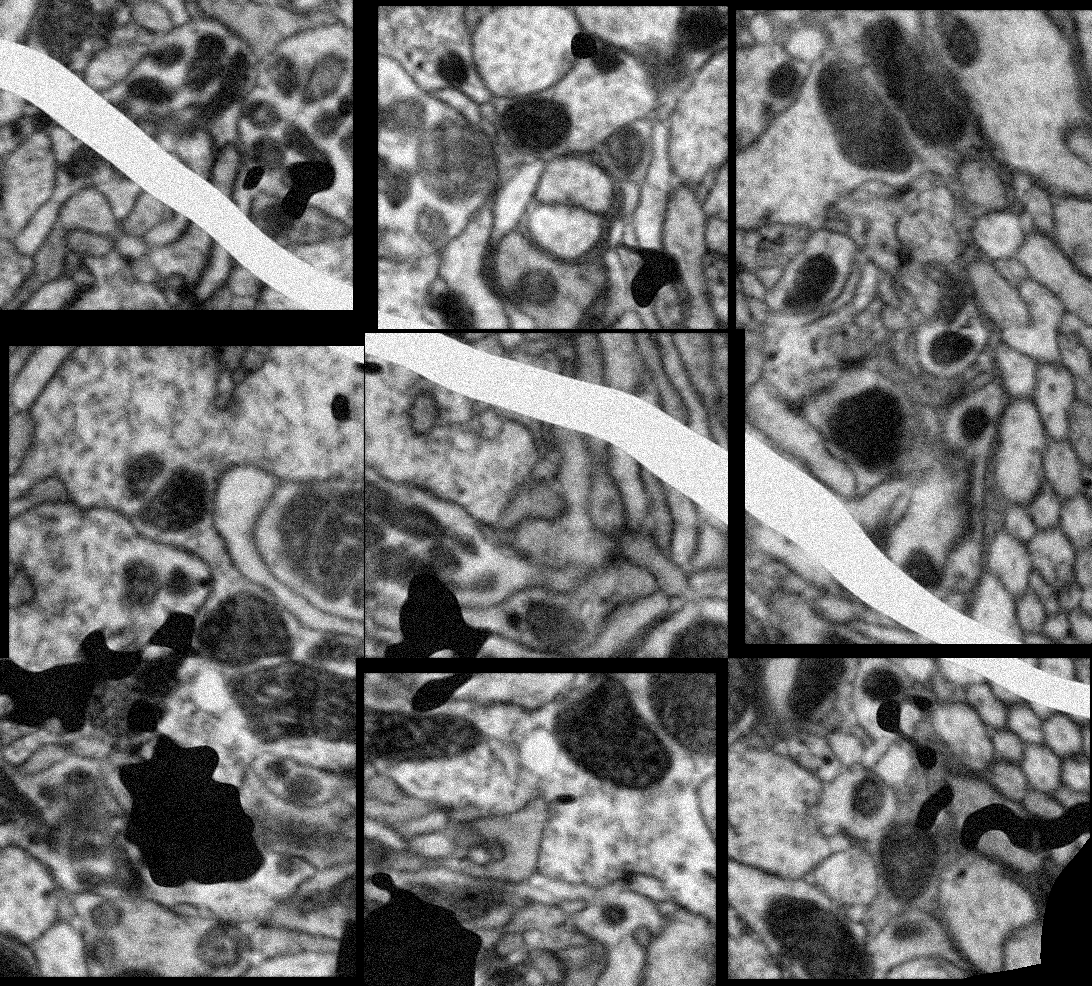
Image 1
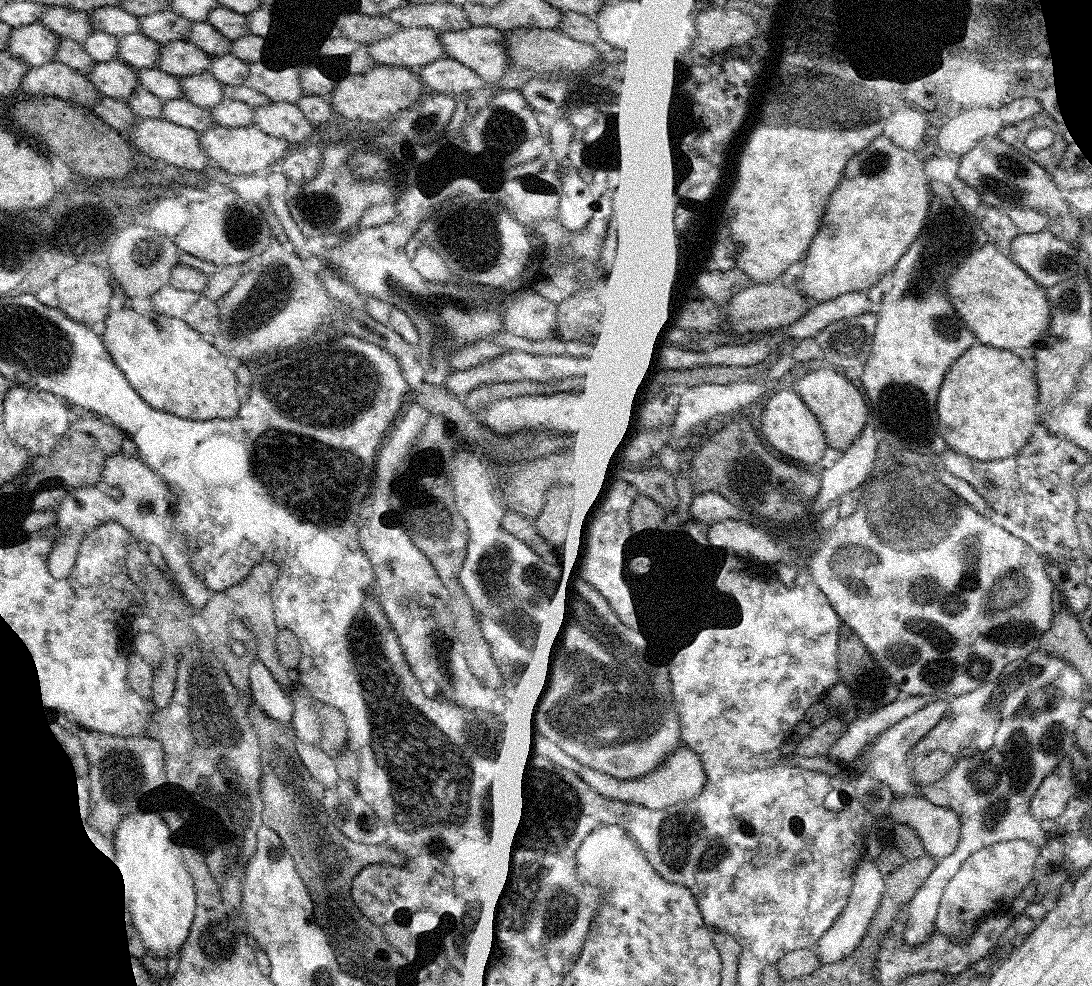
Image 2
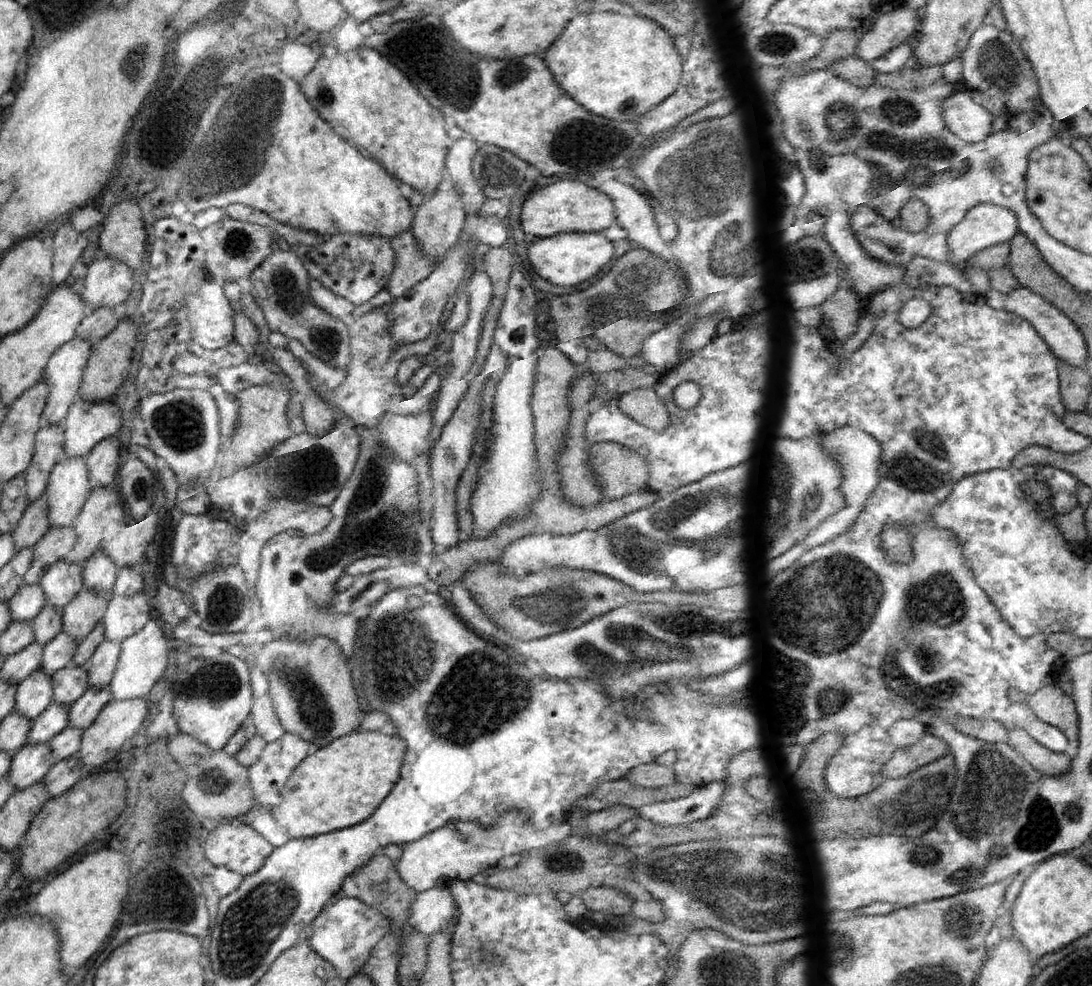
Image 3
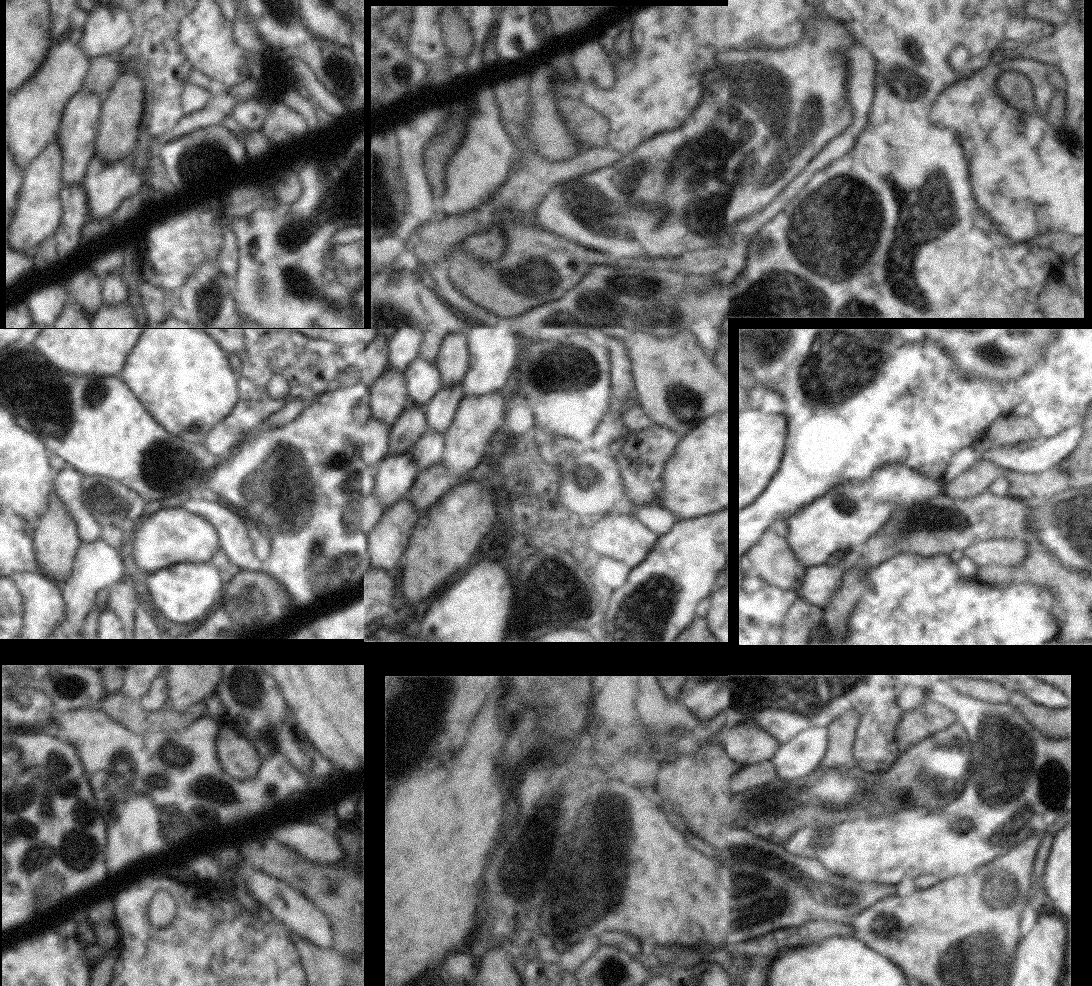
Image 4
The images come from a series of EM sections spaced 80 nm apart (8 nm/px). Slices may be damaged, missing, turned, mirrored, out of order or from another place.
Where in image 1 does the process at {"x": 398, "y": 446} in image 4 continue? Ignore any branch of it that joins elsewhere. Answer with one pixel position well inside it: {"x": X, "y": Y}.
{"x": 1025, "y": 723}

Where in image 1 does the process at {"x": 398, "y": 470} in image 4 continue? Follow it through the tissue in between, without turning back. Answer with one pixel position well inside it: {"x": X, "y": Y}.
{"x": 1042, "y": 770}

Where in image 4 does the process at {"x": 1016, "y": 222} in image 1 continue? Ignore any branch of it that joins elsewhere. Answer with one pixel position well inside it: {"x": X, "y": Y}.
{"x": 108, "y": 29}

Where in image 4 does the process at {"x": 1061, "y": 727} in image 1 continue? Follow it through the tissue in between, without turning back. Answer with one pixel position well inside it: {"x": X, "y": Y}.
{"x": 372, "y": 444}

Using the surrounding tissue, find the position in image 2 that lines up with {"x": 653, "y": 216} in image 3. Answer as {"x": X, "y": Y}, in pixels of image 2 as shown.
{"x": 859, "y": 486}

